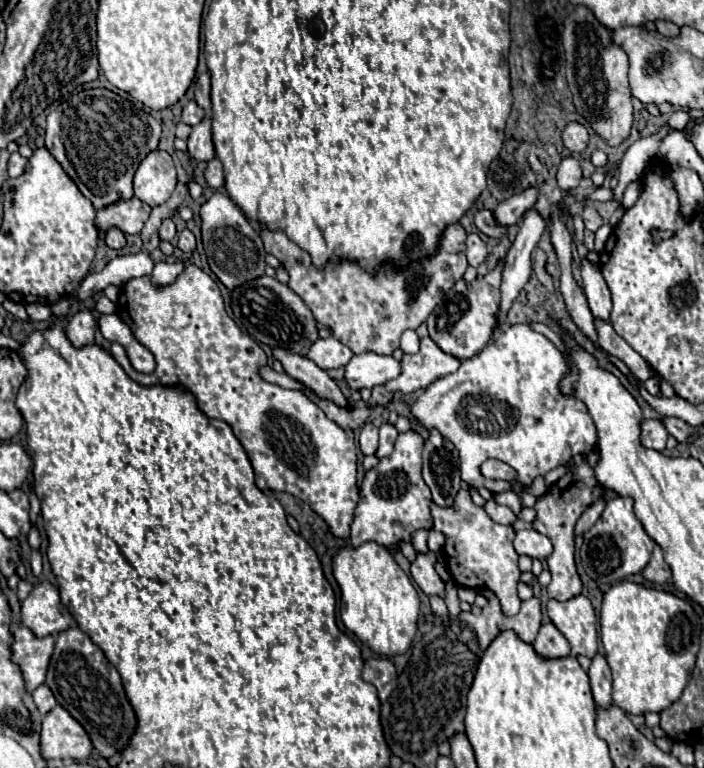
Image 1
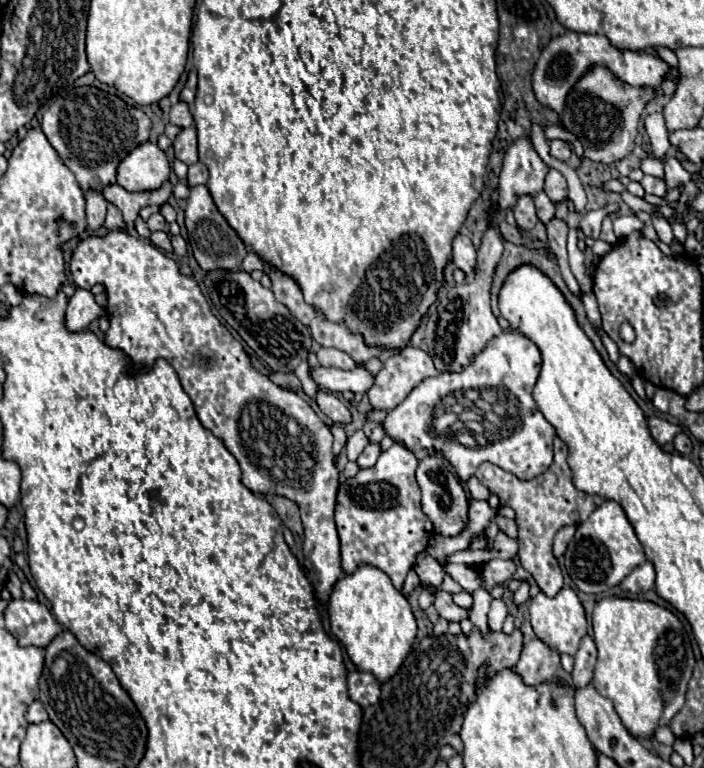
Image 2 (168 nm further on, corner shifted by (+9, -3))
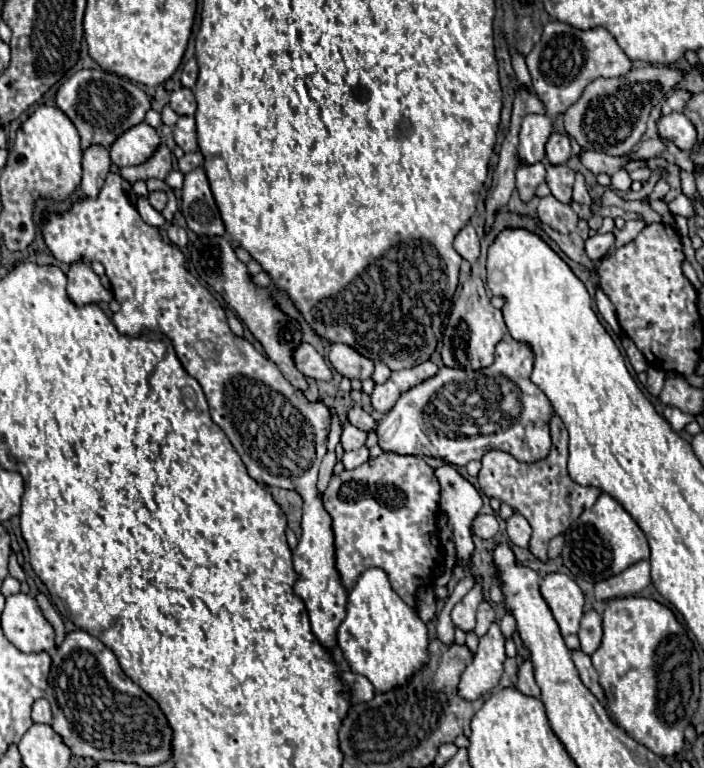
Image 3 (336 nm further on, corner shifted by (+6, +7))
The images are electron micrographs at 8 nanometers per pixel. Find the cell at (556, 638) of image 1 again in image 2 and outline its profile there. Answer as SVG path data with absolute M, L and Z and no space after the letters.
M533 638L521 652L515 672L527 686L537 686L555 680L559 668L559 654L541 640Z

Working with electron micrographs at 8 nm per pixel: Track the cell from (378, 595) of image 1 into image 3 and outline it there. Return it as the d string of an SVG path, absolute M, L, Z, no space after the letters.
M368 568L348 592L346 618L338 626L338 644L356 674L366 676L378 692L404 684L428 660L428 632L418 614L392 590L382 568Z

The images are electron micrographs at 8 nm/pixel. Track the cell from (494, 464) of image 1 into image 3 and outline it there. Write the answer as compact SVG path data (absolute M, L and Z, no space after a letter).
M558 416L550 420L552 450L548 458L532 464L522 464L502 450L490 450L482 458L482 468L478 472L478 482L488 498L498 498L520 512L532 526L532 538L528 550L542 562L548 562L548 542L556 534L562 534L586 508L594 506L600 496L600 488L576 484L566 470L568 460L568 432Z

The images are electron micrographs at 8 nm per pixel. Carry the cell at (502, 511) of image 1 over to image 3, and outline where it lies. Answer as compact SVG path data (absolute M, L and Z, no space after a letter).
M514 512L514 514L504 522L504 526L506 526L506 534L508 534L508 538L510 538L512 544L522 546L522 548L528 546L528 540L530 540L530 532L532 532L532 528L530 528L528 520L526 520L522 514Z

